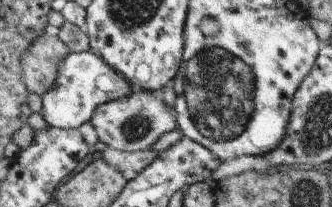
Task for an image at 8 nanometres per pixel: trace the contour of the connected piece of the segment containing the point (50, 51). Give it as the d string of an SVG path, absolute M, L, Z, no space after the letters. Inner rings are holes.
M47 33L22 56L22 80L30 93L44 95L56 86L61 60L72 50L58 37Z

